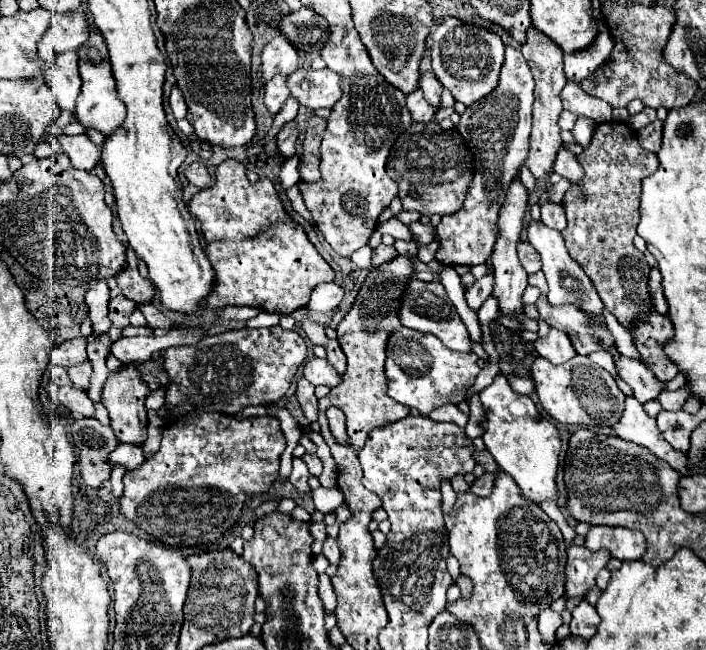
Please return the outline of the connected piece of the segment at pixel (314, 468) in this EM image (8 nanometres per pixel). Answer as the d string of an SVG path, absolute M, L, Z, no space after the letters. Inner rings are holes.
M305 453L301 459L307 463L311 475L315 475L315 477L321 475L321 471L323 471L323 463L321 463L321 459L319 459L317 455L309 455L309 453Z

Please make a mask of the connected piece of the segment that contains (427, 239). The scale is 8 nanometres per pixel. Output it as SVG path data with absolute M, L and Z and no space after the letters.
M421 221L411 223L409 229L413 231L415 241L419 241L419 245L427 245L427 243L433 243L433 241L439 239L439 237L437 237L437 229L435 229L435 227L427 227L427 225L423 225Z

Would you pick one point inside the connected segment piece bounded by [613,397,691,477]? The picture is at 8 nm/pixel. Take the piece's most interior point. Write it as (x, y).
(635, 425)

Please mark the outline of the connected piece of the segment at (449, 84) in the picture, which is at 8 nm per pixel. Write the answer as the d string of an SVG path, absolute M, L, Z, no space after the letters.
M445 17L445 21L433 29L431 37L433 47L429 51L433 73L443 83L443 87L453 93L455 101L473 105L495 91L495 85L499 85L499 69L503 65L505 53L505 45L497 31L475 23L465 23L457 17Z

